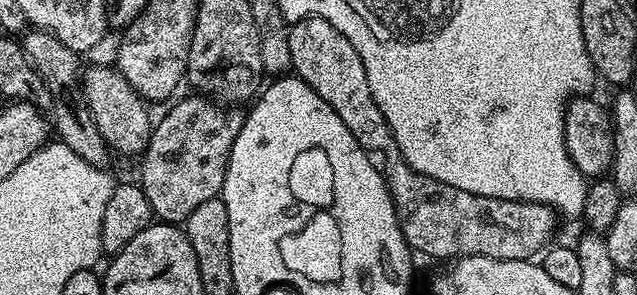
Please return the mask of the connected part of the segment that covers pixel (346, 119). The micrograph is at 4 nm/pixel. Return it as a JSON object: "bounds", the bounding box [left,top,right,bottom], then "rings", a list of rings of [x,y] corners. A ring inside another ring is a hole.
{"bounds":[288,16,558,260],"rings":[[[309,16],[291,23],[288,39],[295,77],[310,84],[310,88],[314,88],[314,92],[318,92],[318,96],[338,112],[342,124],[350,128],[350,136],[358,140],[370,164],[378,168],[388,185],[404,238],[413,251],[420,253],[421,250],[432,258],[447,260],[470,254],[502,260],[532,260],[553,241],[551,238],[558,215],[551,206],[478,196],[414,172],[414,168],[406,164],[390,132],[390,124],[386,124],[378,104],[374,104],[370,84],[366,80],[366,68],[362,68],[362,60],[358,52],[354,52],[354,44],[350,44],[350,40],[346,40],[330,20]]]}

